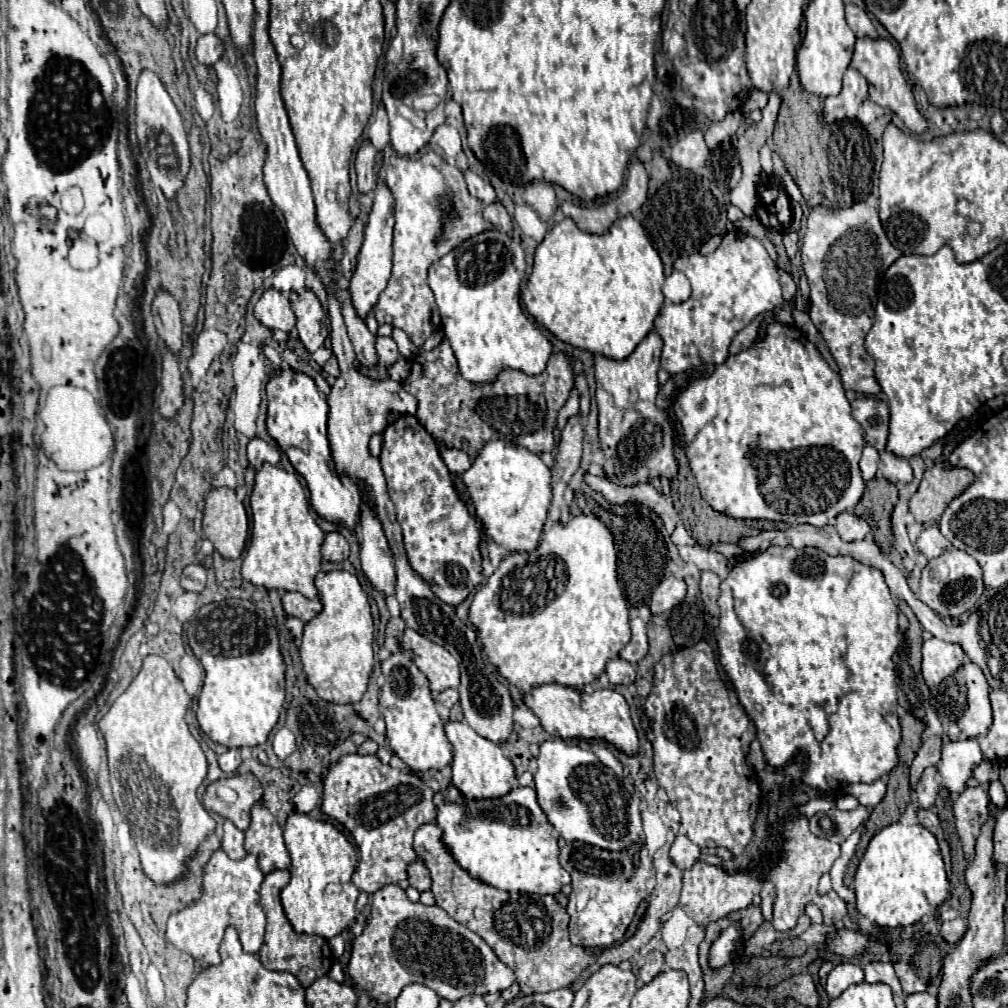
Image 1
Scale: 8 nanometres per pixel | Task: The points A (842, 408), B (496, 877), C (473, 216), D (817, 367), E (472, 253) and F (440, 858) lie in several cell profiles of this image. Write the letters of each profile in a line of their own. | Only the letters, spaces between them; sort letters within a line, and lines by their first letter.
A D
B
C
E
F

